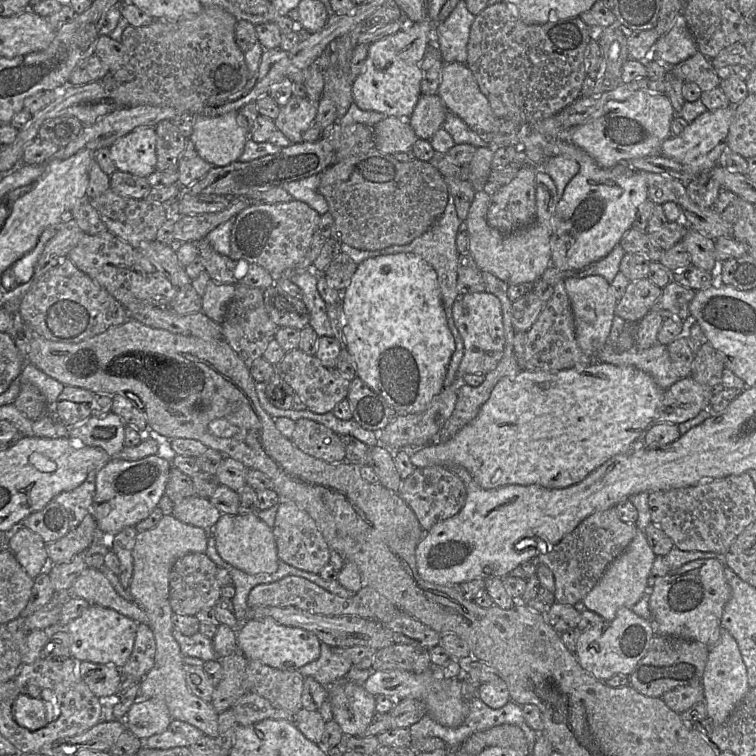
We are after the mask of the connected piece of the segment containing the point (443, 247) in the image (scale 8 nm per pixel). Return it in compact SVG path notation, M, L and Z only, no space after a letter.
M449 195L447 206L443 214L438 218L433 227L429 231L424 233L422 236L415 238L409 244L393 245L384 249L374 250L374 251L359 250L344 243L340 244L341 252L349 255L350 258L357 264L360 264L361 262L363 262L368 258L377 257L380 255L388 255L395 253L414 253L422 257L428 264L430 264L434 268L437 274L438 284L441 292L441 300L447 318L448 327L452 332L455 340L455 350L451 356L448 365L446 377L444 379L444 387L450 386L454 382L456 378L456 372L459 368L464 353L463 339L455 325L452 315L453 304L457 299L457 297L459 296L459 293L457 291L457 269L458 269L459 252L457 251L456 237L461 222L462 221L457 216L454 199L451 195Z

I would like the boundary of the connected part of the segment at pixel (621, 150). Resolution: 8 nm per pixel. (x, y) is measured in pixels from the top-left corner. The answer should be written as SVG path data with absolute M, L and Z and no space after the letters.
M638 90L624 101L609 101L583 124L571 130L571 142L587 152L602 168L611 168L631 159L661 155L662 143L671 135L671 121L675 116L672 104L665 93Z

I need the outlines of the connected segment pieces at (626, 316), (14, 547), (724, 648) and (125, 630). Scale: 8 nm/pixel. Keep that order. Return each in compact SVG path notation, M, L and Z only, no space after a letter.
M649 279L630 281L624 295L617 301L615 315L628 324L637 324L659 300L662 288Z
M22 526L6 542L6 547L33 579L48 566L46 546L39 534L25 526Z
M722 628L719 641L710 648L702 686L707 707L707 718L715 724L724 723L750 690L747 669L735 638Z
M91 604L66 625L65 630L70 636L70 656L79 661L106 664L120 669L131 655L138 624L114 609Z

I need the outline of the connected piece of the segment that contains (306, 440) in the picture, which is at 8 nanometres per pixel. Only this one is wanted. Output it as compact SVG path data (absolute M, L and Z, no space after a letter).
M296 420L290 440L304 453L328 463L345 461L340 435L316 421Z

